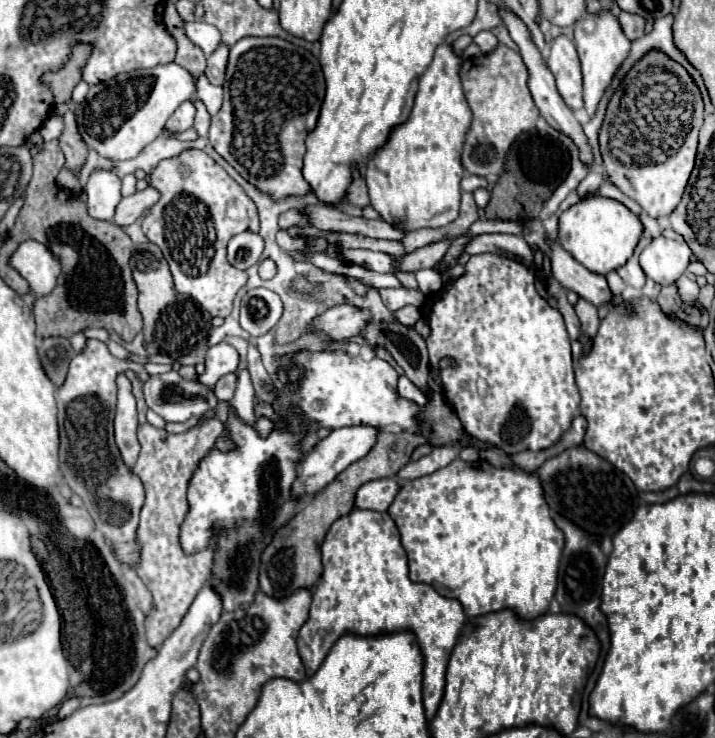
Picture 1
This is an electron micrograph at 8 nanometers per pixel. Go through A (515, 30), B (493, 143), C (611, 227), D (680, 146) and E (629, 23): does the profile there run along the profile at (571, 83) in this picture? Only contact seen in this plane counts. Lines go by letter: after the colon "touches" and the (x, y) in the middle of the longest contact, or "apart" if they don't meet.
A: touches (557, 88)
B: apart
C: apart
D: apart
E: apart

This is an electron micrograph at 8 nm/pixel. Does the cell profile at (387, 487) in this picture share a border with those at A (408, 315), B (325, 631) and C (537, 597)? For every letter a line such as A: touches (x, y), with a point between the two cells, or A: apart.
A: apart
B: touches (370, 509)
C: touches (394, 497)

